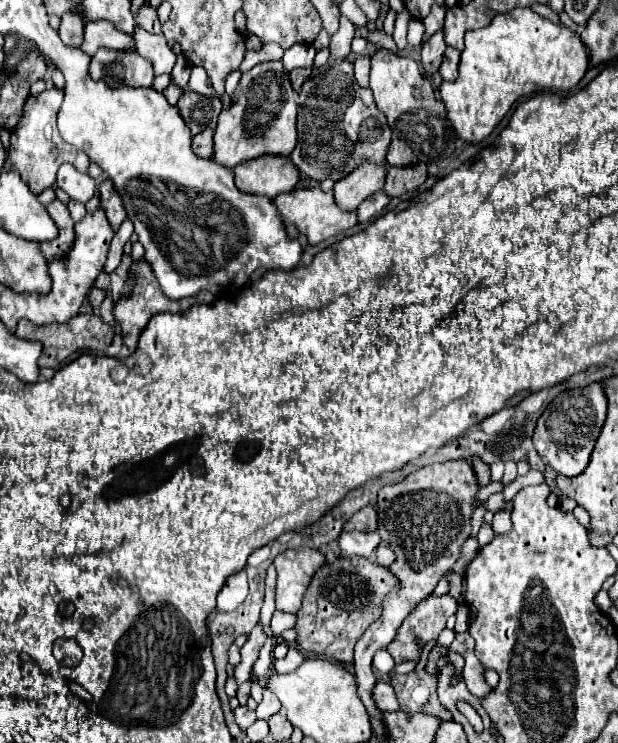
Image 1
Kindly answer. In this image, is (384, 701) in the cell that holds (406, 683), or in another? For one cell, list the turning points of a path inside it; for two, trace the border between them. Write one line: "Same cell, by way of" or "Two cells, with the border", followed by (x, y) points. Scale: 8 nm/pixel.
Two cells, with the border (386, 679), (391, 683), (391, 686), (394, 688), (397, 700), (400, 704), (400, 709)

